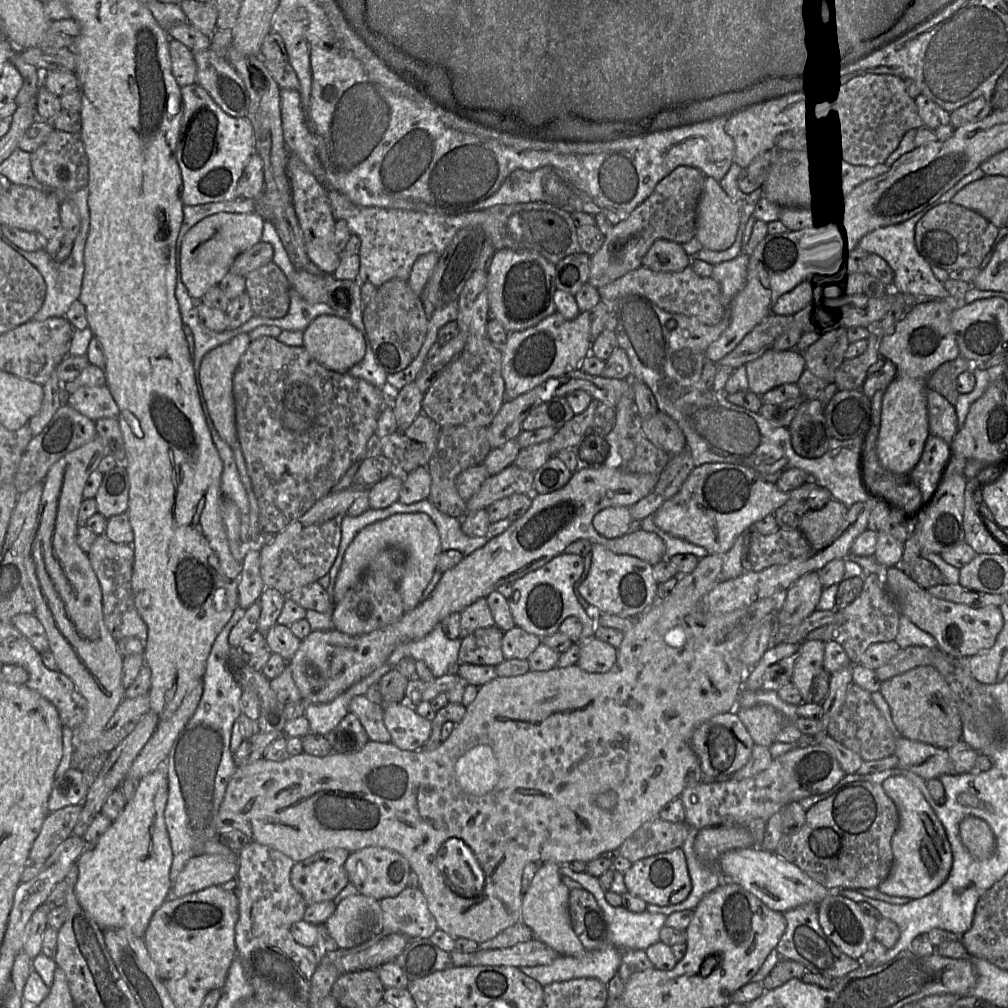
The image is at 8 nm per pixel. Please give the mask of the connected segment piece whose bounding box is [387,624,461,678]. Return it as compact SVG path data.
M441 624L419 640L399 645L388 659L388 664L395 667L404 657L425 663L435 678L447 674L457 674L461 639L449 639L444 634Z

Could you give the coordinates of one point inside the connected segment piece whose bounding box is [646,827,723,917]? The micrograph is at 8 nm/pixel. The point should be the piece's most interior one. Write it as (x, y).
(703, 880)

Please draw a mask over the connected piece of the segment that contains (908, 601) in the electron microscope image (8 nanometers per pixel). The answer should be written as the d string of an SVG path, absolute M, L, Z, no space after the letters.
M898 567L888 568L882 578L888 593L898 606L900 615L905 615L921 630L932 635L938 648L948 656L964 658L987 653L1003 628L1004 618L1000 607L974 608L936 598Z

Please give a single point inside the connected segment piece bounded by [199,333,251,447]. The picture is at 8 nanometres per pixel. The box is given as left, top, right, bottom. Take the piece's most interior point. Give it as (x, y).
(218, 365)

